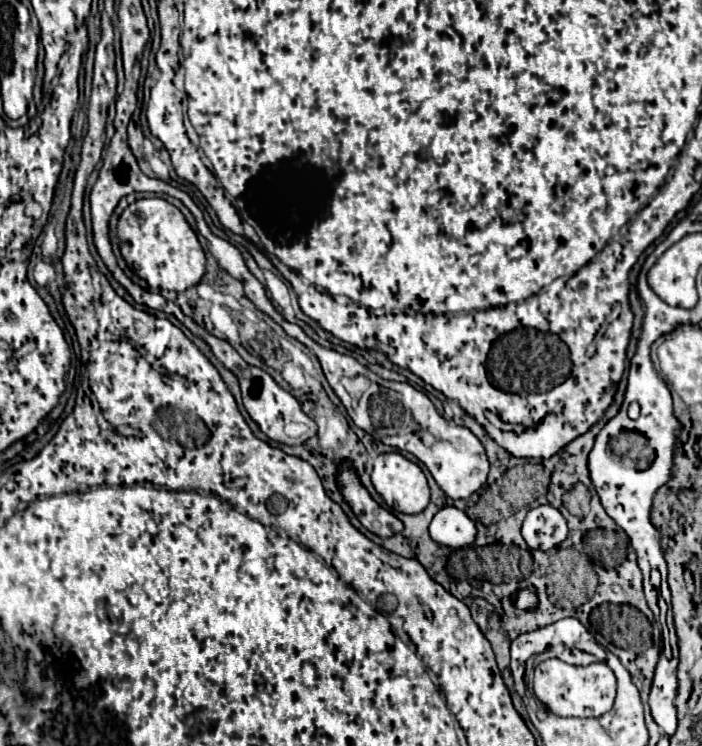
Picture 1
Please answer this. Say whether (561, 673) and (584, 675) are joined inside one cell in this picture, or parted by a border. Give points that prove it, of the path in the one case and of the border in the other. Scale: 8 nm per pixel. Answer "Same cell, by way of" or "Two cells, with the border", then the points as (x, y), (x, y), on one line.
Same cell, by way of (573, 675)

